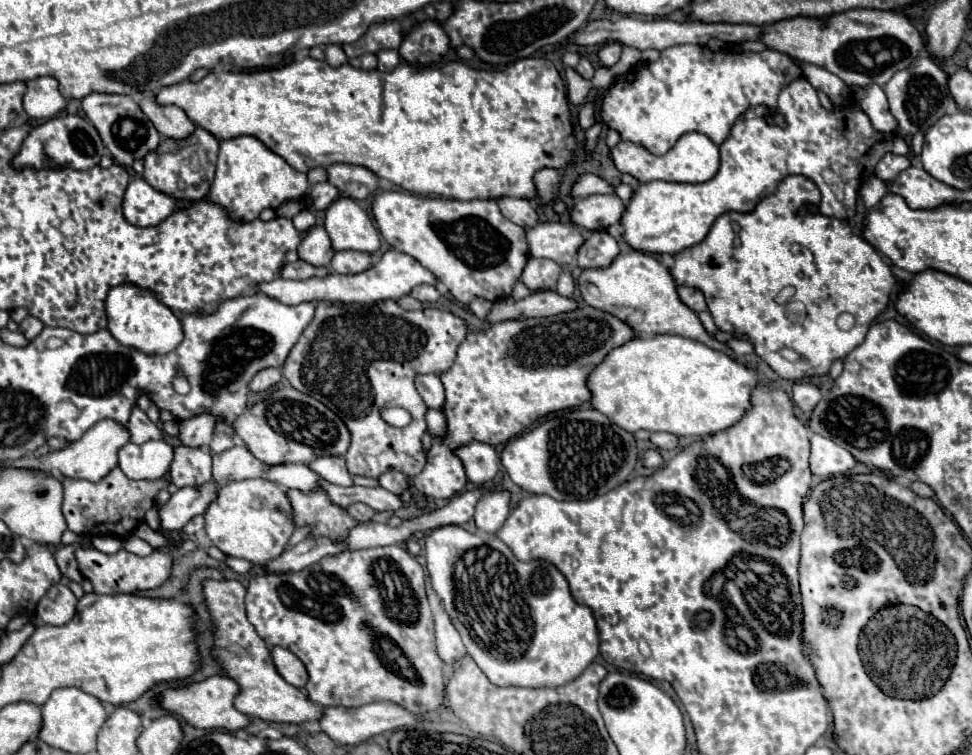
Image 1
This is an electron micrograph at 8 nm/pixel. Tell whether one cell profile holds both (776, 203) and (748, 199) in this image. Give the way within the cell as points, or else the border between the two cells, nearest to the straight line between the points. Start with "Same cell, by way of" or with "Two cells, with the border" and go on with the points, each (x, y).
Two cells, with the border (725, 214), (727, 212), (740, 212), (743, 214), (754, 212), (755, 208), (767, 196), (771, 196), (771, 194), (777, 191), (777, 186), (786, 178)

